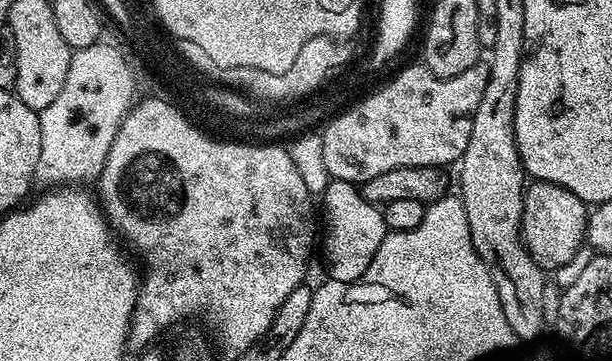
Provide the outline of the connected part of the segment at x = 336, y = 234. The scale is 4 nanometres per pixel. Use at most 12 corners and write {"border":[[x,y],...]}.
{"border":[[350,182],[323,192],[327,277],[361,281],[384,211]]}

